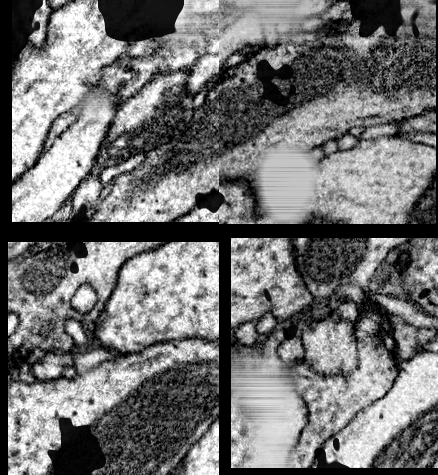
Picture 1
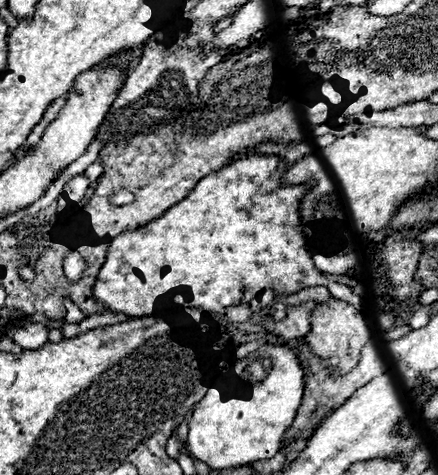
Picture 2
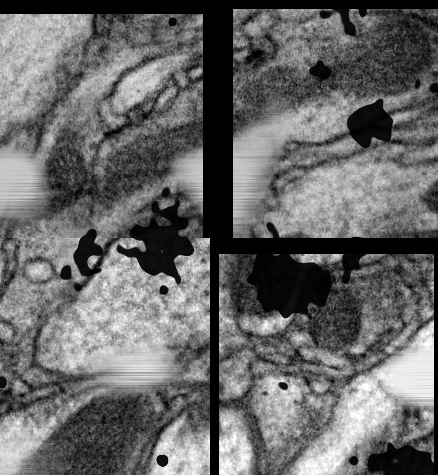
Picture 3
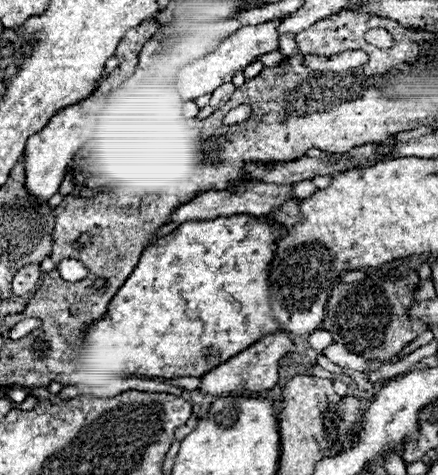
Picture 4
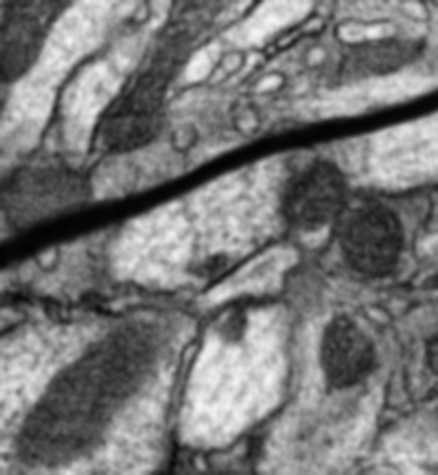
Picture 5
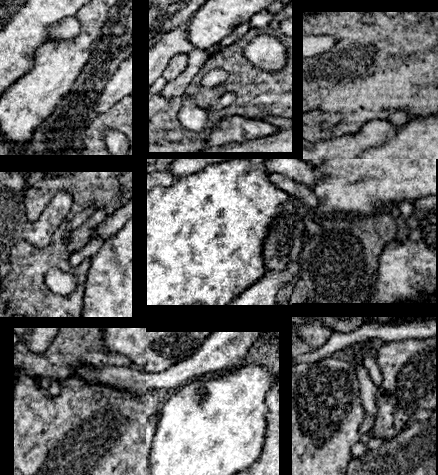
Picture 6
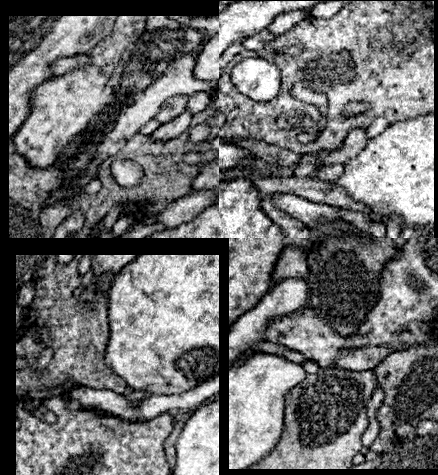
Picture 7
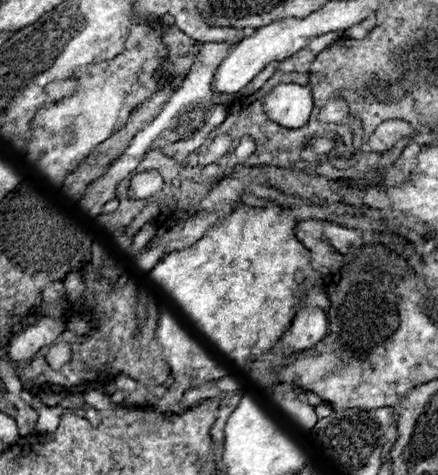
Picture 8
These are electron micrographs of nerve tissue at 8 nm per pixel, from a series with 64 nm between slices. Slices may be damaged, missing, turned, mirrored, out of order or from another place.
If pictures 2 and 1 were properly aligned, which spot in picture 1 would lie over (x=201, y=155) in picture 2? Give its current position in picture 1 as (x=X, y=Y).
(x=200, y=174)

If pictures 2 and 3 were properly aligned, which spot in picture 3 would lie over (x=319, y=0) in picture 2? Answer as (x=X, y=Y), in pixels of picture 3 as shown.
(x=269, y=33)

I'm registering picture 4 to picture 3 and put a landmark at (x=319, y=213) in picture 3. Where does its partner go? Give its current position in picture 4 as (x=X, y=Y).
(x=336, y=222)

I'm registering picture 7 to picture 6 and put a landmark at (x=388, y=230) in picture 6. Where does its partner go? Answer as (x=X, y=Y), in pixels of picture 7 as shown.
(x=394, y=255)

